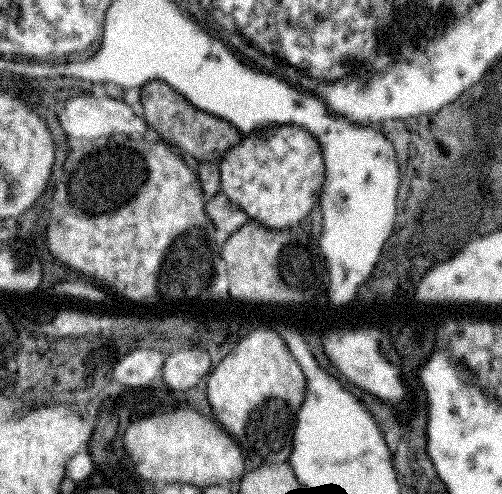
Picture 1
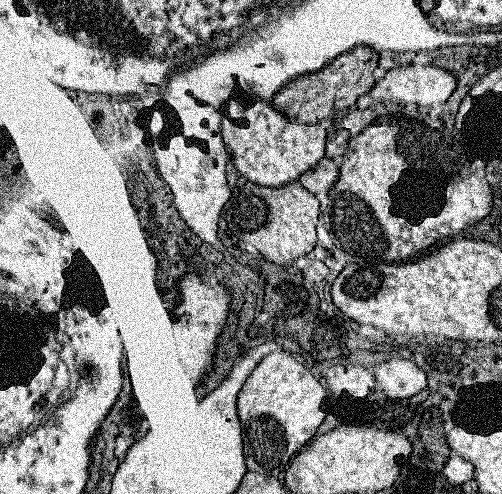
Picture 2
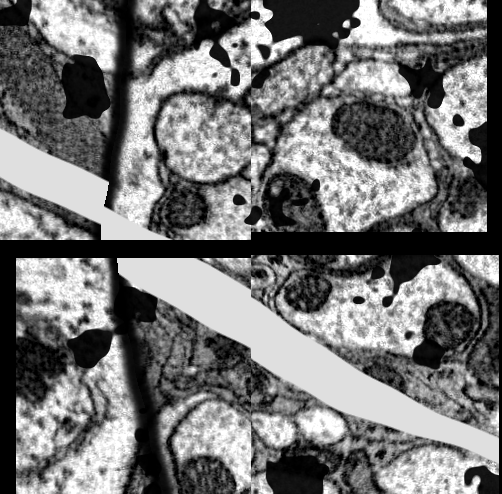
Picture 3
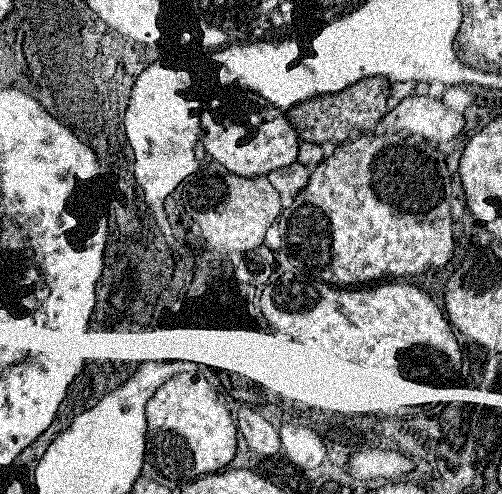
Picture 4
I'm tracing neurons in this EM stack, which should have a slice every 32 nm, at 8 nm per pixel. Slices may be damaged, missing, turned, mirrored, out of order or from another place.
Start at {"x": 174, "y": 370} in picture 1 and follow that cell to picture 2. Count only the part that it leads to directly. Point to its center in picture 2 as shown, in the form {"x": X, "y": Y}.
{"x": 354, "y": 386}

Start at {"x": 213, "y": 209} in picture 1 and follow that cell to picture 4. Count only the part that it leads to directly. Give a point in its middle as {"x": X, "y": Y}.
{"x": 287, "y": 182}

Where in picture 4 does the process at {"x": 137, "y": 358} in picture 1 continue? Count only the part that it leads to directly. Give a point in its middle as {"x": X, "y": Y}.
{"x": 304, "y": 448}

